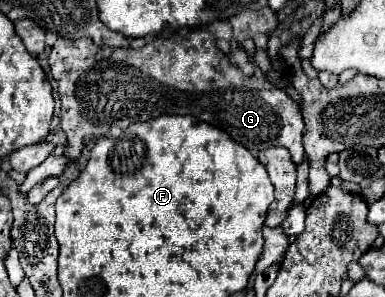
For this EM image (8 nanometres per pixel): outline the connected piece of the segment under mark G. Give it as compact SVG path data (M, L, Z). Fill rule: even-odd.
M183 29L173 33L171 37L161 37L159 43L149 43L143 49L113 49L113 47L97 47L91 39L57 39L51 53L49 53L49 67L51 75L57 81L57 91L61 97L61 129L65 131L67 143L67 157L79 157L81 139L85 137L95 139L101 137L109 125L115 127L129 127L135 121L147 121L147 117L161 117L167 113L175 115L191 115L199 121L215 125L223 129L231 139L247 147L251 153L267 149L267 147L285 147L289 149L293 163L301 163L305 159L303 149L303 117L299 105L281 89L273 87L265 79L247 77L237 69L225 53L217 47L215 37L207 29Z

